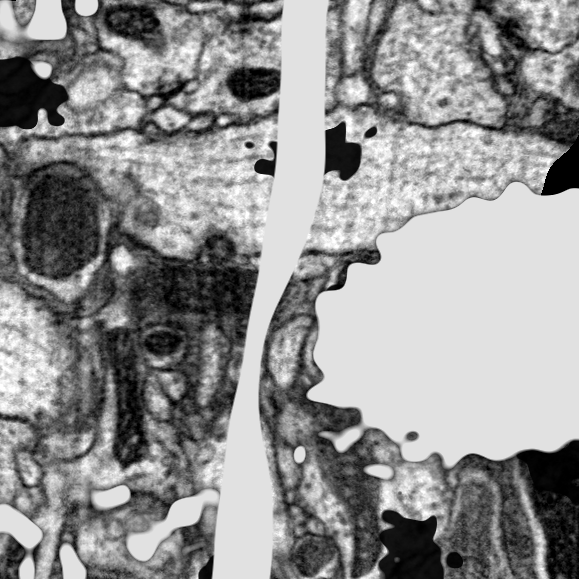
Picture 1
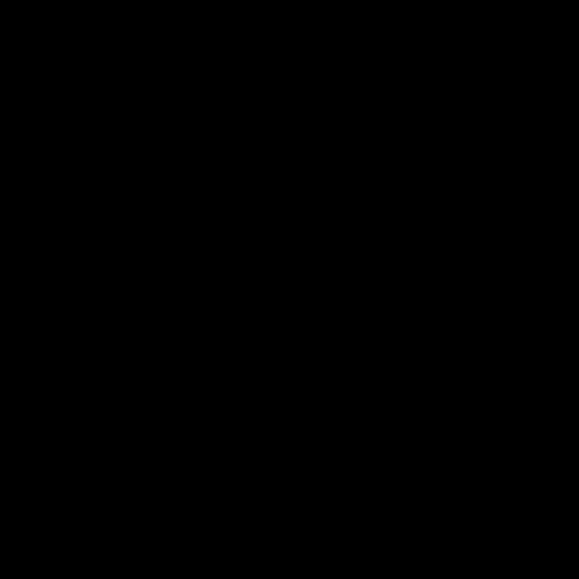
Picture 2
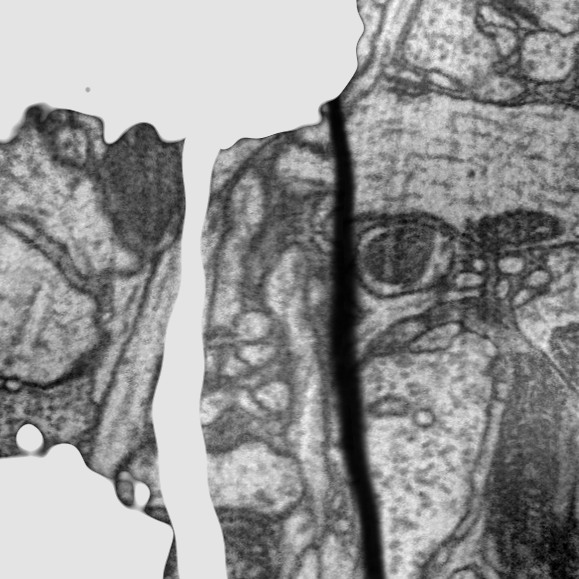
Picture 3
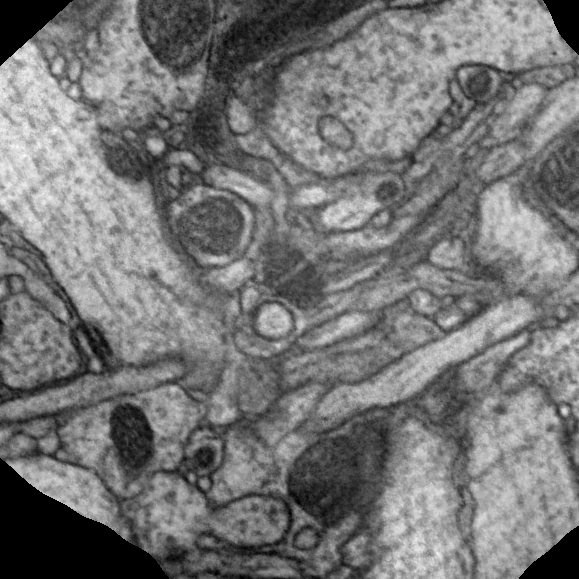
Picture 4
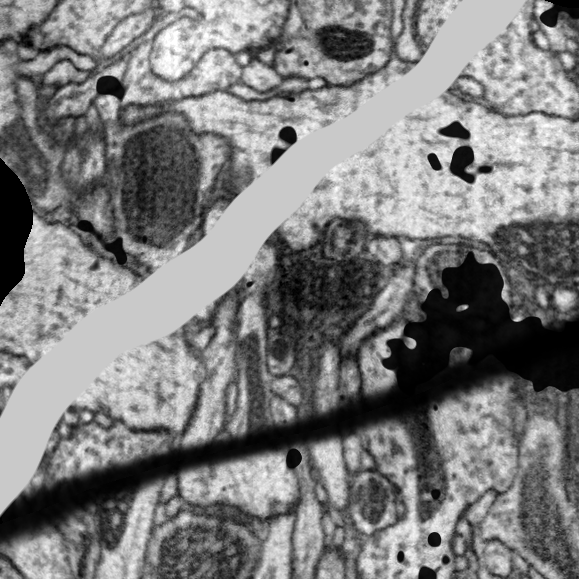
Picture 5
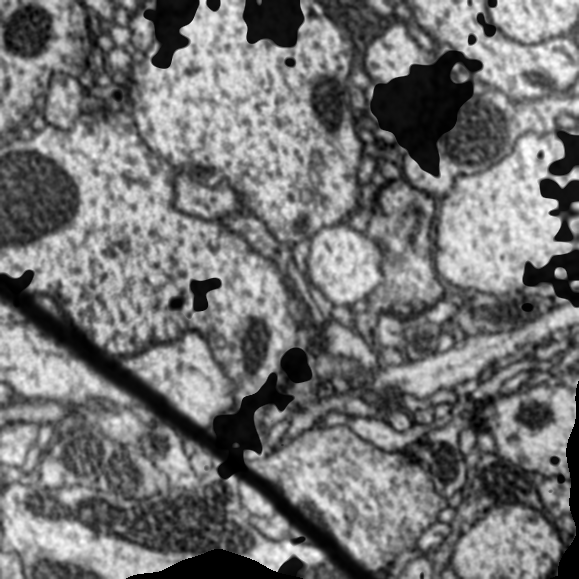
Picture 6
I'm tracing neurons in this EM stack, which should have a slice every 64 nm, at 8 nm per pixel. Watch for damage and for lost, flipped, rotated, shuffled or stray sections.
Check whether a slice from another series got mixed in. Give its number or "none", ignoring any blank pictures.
6

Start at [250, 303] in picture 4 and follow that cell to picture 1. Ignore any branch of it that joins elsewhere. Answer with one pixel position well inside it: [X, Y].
[307, 268]

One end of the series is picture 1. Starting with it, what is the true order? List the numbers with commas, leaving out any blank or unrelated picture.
1, 5, 3, 4

